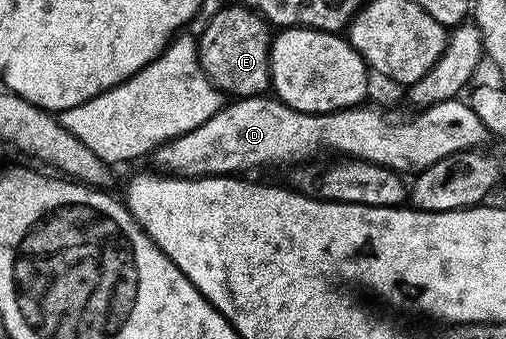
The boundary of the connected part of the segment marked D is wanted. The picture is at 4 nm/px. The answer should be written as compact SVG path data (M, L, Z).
M260 96L257 98L236 98L234 100L228 101L224 106L217 111L213 116L209 116L209 120L205 120L205 124L201 124L197 128L193 128L189 132L185 132L181 136L176 138L171 138L168 142L161 142L158 146L154 147L153 159L160 171L164 174L169 174L172 176L178 176L180 178L213 178L216 176L235 176L240 172L247 172L243 170L251 170L254 166L283 166L286 162L291 162L290 164L303 164L308 161L307 158L310 154L315 154L320 150L321 153L327 154L330 150L336 150L336 155L345 158L360 158L366 162L372 162L373 164L381 164L382 166L387 166L390 170L397 170L400 172L418 172L429 168L433 164L437 164L437 160L445 160L445 156L453 156L457 152L462 150L474 150L476 148L482 147L485 140L488 141L489 135L485 124L481 124L481 119L477 117L477 112L473 112L473 108L463 100L459 98L450 98L444 102L438 102L432 106L424 106L418 112L411 112L408 118L402 118L399 114L386 114L383 110L374 110L373 107L367 106L368 104L360 104L358 106L350 106L347 110L336 110L334 114L306 114L305 112L297 112L293 108L289 108L280 102L278 98L274 96Z

